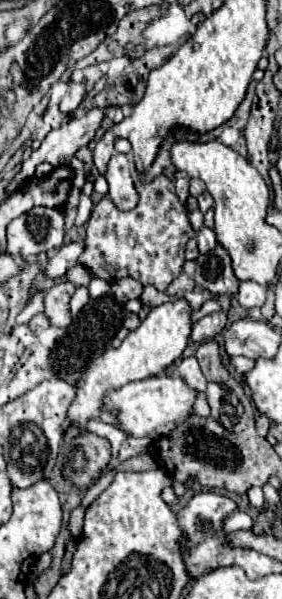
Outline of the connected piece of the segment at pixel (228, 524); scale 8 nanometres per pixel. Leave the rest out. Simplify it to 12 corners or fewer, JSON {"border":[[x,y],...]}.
{"border":[[233,512],[223,520],[225,532],[249,530],[253,520],[245,512]]}

